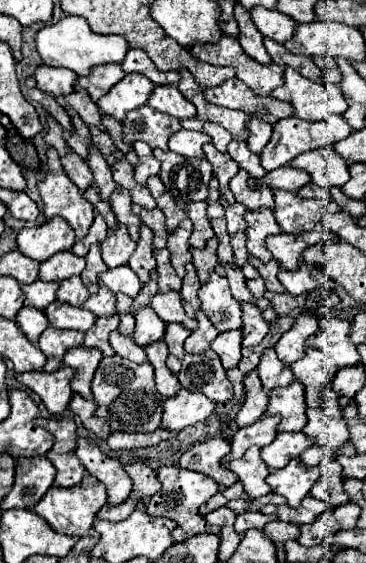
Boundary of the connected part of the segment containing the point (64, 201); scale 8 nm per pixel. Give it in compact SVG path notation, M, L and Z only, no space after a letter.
M48 147L48 175L44 181L38 183L40 197L44 201L46 219L64 217L70 227L76 231L76 239L86 237L92 221L94 221L94 207L84 199L82 191L70 181L66 171L62 169L60 155L56 149Z

